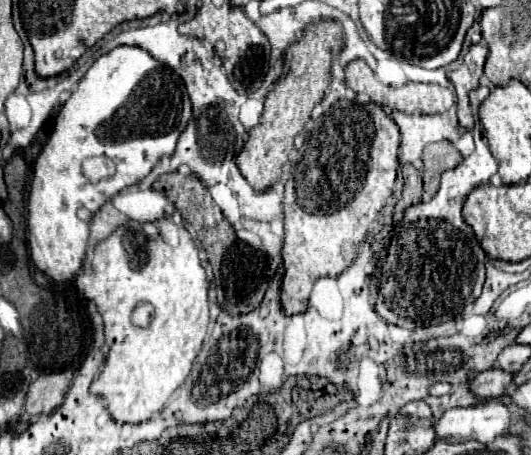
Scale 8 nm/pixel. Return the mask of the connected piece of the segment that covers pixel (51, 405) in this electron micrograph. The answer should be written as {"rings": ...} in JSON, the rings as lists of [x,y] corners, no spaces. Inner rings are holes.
{"rings":[[[71,370],[55,372],[55,374],[41,374],[29,386],[27,404],[39,404],[41,414],[51,414],[57,406],[61,406],[71,380],[73,380]]]}

